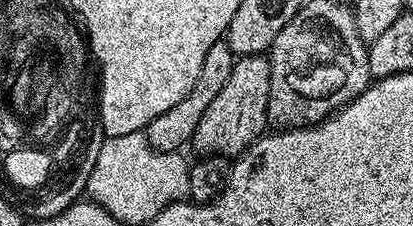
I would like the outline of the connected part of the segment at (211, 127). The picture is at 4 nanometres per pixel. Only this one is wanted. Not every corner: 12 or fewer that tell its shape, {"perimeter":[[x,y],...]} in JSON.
{"perimeter":[[239,55],[191,145],[235,159],[269,125],[270,64]]}

